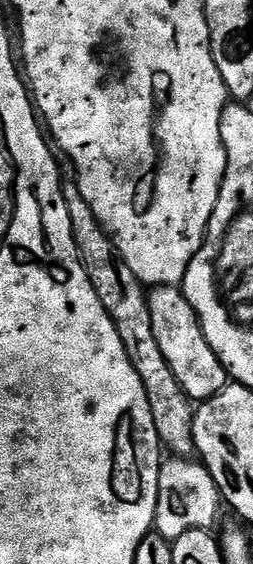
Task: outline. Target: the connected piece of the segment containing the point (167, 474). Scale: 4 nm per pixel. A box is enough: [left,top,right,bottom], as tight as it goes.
[153,457,224,541]

